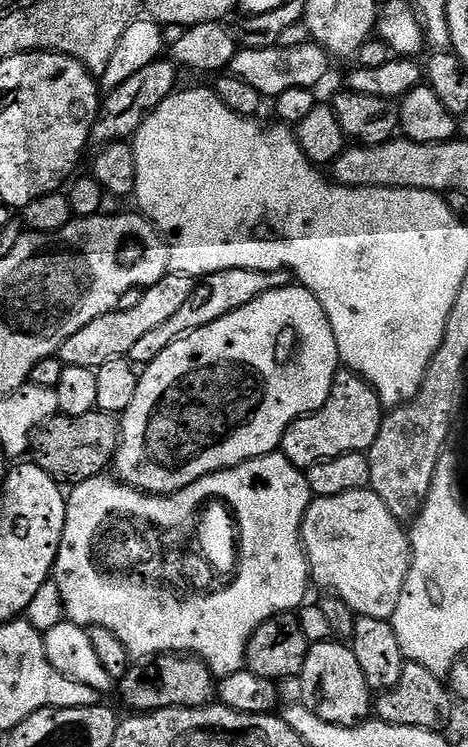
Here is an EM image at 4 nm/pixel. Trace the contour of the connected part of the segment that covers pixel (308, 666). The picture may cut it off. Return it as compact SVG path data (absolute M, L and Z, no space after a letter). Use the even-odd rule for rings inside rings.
M332 638L324 643L313 643L306 654L306 662L300 671L298 683L299 699L307 708L316 712L322 722L354 728L373 715L374 693L368 687L366 674L362 674L362 666L358 666L358 658L354 658L347 643L337 642Z

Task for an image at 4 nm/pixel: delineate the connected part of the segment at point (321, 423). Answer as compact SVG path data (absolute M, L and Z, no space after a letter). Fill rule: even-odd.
M347 370L337 371L330 398L326 398L317 412L303 416L288 427L279 451L295 468L301 470L314 467L319 460L333 460L342 454L367 453L374 446L374 438L378 438L378 430L382 430L385 415L386 405L359 374Z

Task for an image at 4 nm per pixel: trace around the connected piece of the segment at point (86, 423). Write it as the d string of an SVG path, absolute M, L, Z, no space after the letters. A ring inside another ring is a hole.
M94 411L81 416L52 416L32 437L31 463L50 474L61 486L75 486L107 473L120 448L121 421L113 413Z

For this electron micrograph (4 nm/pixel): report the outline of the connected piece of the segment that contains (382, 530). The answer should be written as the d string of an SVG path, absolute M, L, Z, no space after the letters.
M371 490L362 492L351 492L350 494L338 494L337 496L321 496L313 499L309 504L306 514L304 515L304 525L300 527L300 538L304 541L304 553L308 555L308 571L310 580L313 585L316 584L320 590L327 590L331 595L342 598L342 602L346 602L346 606L350 606L350 610L357 616L369 616L370 618L382 618L383 620L391 620L394 610L398 610L398 602L402 594L402 586L408 577L408 567L412 565L412 546L410 543L409 533L400 525L401 521L386 506L386 502L382 502L382 498L378 498L378 494L374 494Z

